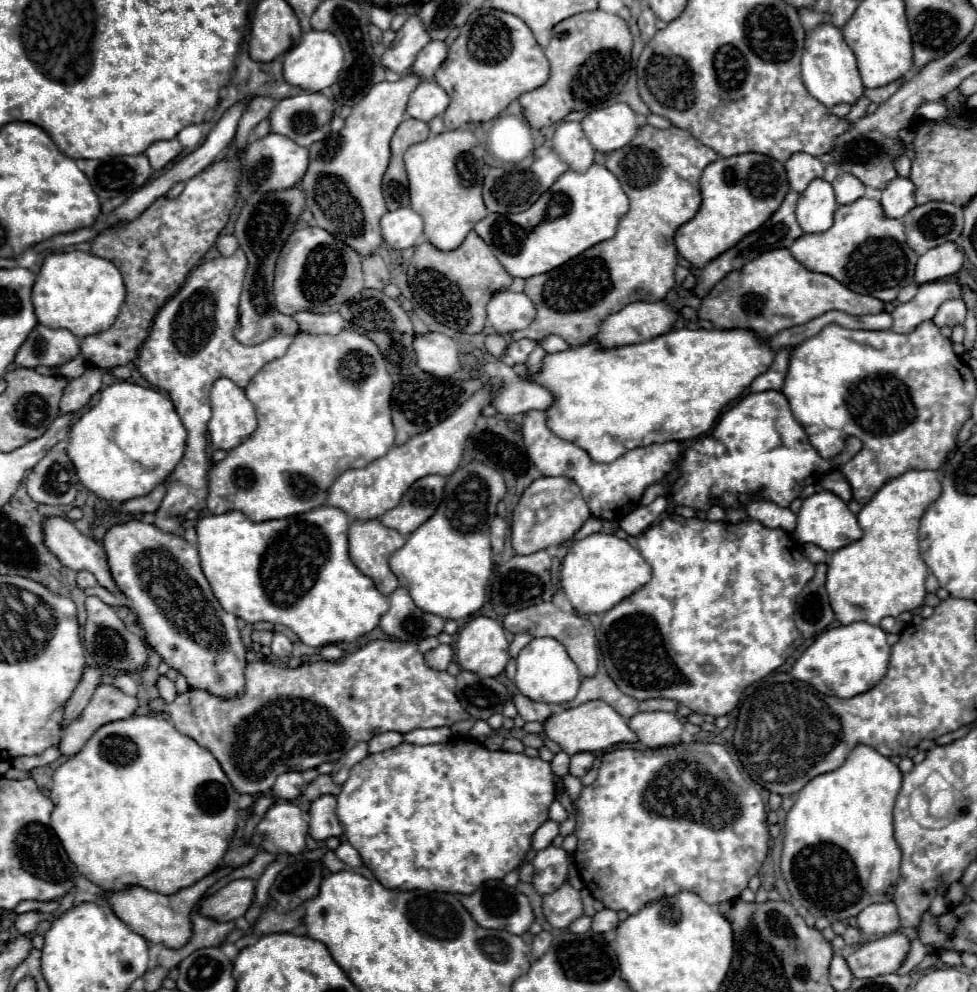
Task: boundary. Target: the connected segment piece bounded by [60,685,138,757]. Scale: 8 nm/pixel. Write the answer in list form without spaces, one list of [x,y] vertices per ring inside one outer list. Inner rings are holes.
[[[112,685],[96,687],[92,701],[86,705],[82,715],[76,721],[72,721],[62,733],[62,741],[60,741],[62,755],[66,757],[76,755],[84,747],[88,737],[96,733],[96,729],[100,729],[106,723],[134,715],[136,707],[138,707],[136,697],[124,695],[120,689]]]

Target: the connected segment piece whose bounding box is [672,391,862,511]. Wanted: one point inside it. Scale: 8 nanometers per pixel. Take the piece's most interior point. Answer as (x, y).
(757, 445)

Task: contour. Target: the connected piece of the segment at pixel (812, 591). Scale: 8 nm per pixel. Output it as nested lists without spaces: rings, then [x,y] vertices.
[[[816,565],[816,575],[806,583],[802,593],[796,599],[794,621],[802,637],[816,637],[834,623],[834,613],[828,603],[826,587],[826,565]]]

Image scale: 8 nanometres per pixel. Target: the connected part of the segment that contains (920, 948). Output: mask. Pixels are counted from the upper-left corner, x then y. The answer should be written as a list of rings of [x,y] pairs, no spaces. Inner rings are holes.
[[[914,939],[914,941],[912,941],[912,949],[910,949],[910,953],[908,953],[908,957],[906,957],[906,961],[904,961],[904,965],[902,965],[896,973],[900,973],[900,975],[908,975],[914,967],[920,965],[920,961],[922,961],[928,953],[930,953],[930,947],[924,945],[922,941]]]

